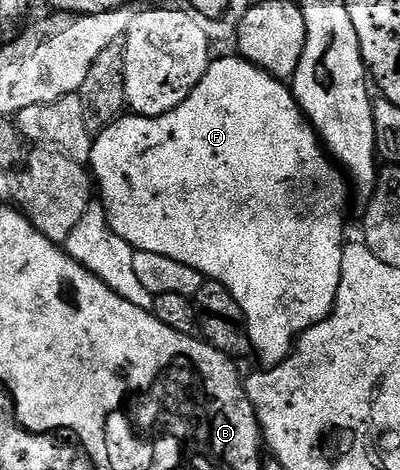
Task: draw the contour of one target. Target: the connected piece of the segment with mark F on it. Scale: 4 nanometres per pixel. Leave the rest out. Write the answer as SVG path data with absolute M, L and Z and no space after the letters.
M238 56L216 57L191 95L177 108L156 118L121 116L112 126L98 131L91 144L89 170L97 183L98 193L99 190L103 193L101 201L117 236L121 236L136 250L157 252L160 256L169 256L169 260L189 264L189 268L197 268L204 279L229 288L233 300L237 300L243 309L254 357L259 357L264 367L280 366L291 355L299 337L330 316L337 300L337 288L341 284L341 256L345 245L343 213L347 210L349 186L344 171L329 157L286 81L274 78Z

